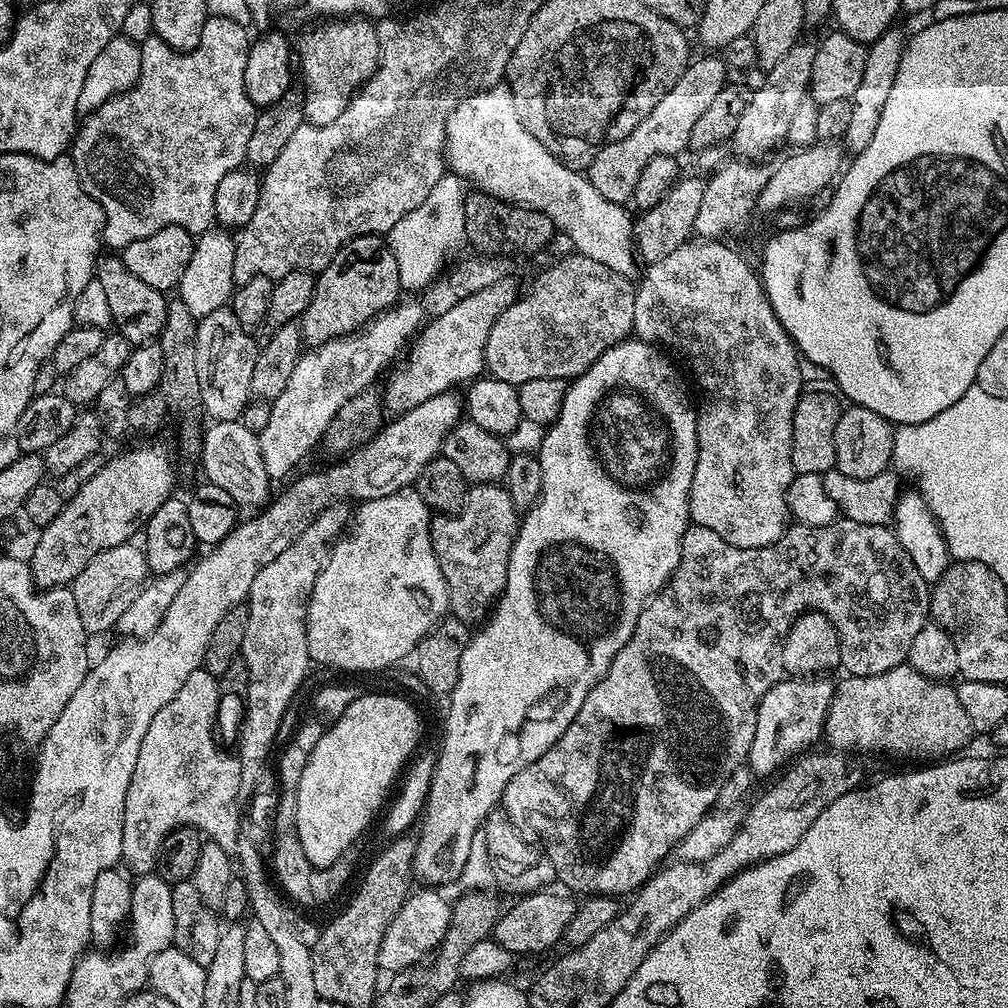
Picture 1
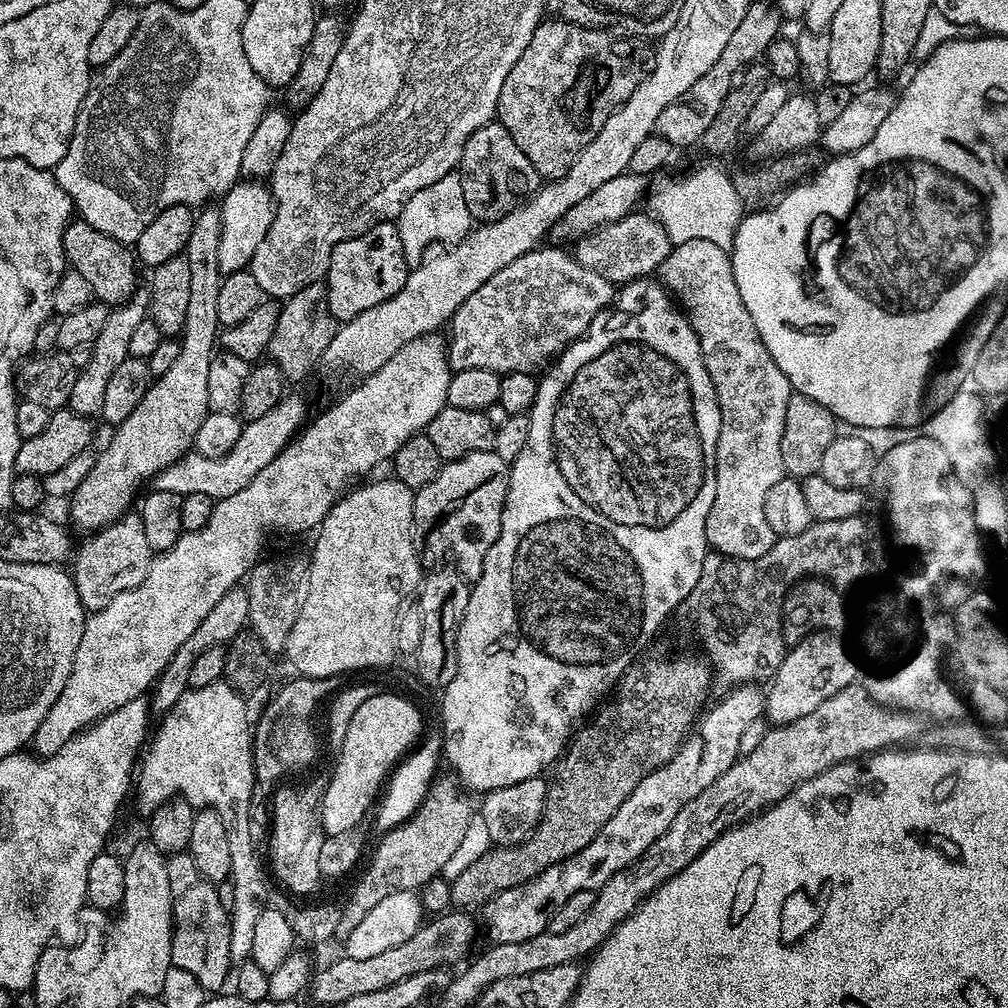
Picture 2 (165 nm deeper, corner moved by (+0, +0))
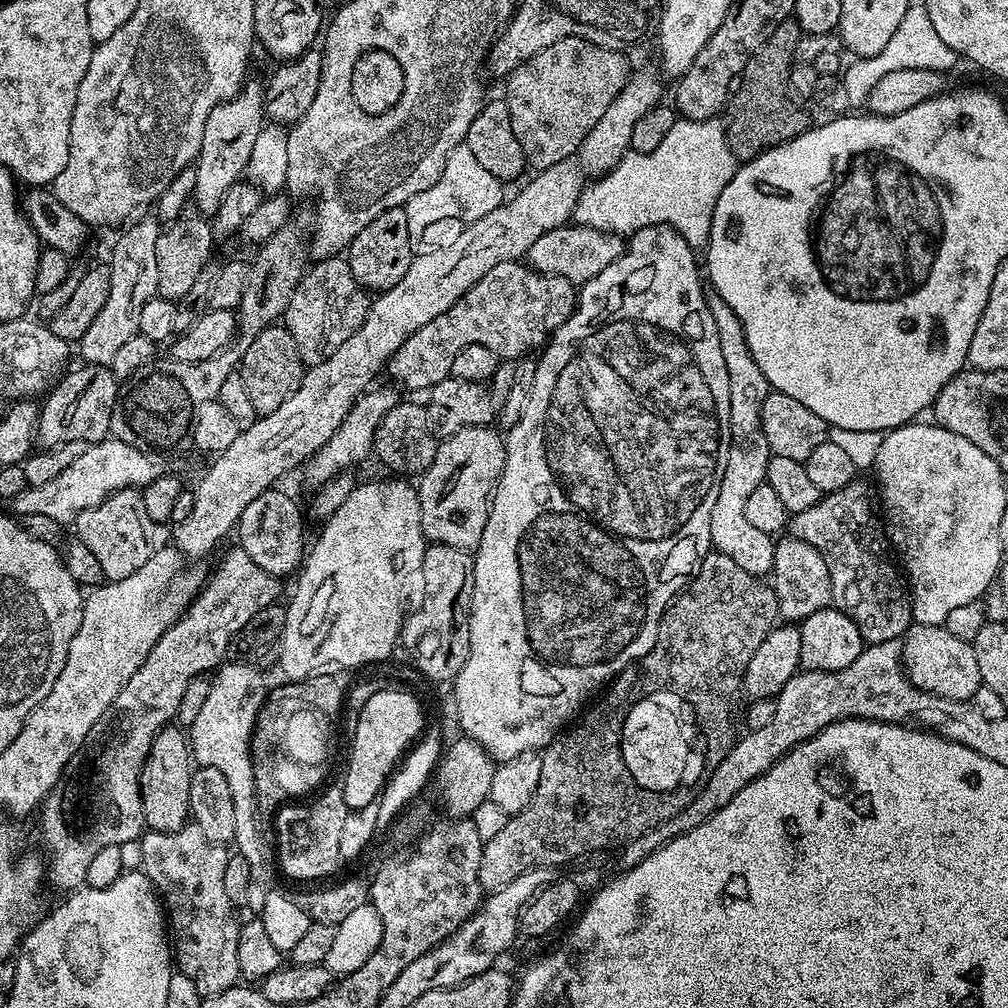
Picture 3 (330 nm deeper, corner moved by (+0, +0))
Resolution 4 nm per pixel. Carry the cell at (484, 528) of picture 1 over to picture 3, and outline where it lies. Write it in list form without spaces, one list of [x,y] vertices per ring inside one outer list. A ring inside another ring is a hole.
[[[492,426],[458,430],[453,436],[443,437],[437,443],[434,462],[430,462],[427,472],[419,477],[418,483],[420,525],[425,541],[454,546],[464,552],[472,552],[480,545],[482,530],[486,530],[488,511],[492,508],[492,494],[496,490],[496,483],[500,481],[507,453],[505,437]]]

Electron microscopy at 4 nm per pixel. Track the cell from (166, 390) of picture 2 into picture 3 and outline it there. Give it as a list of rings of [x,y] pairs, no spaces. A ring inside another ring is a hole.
[[[245,83],[237,96],[214,106],[206,118],[206,130],[202,130],[202,146],[194,161],[196,173],[191,201],[195,211],[209,218],[215,216],[222,206],[226,190],[230,190],[230,186],[234,186],[245,175],[250,162],[250,150],[254,150],[254,138],[258,138],[266,123],[264,88],[252,83]]]

